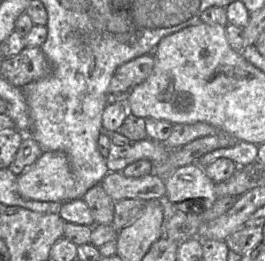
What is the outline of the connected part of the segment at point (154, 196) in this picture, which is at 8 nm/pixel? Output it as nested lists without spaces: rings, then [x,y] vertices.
[[[109,172],[101,181],[101,185],[115,202],[122,199],[163,200],[165,202],[164,177],[152,174],[126,177],[121,172]]]

